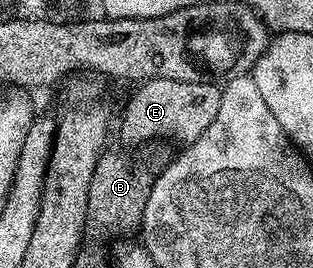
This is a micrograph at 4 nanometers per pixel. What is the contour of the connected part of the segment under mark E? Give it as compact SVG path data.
M153 77L149 81L140 82L137 89L129 97L129 102L125 105L125 114L121 117L121 133L129 141L149 141L152 137L173 136L180 143L188 143L199 139L207 127L211 127L211 122L215 119L215 114L219 111L221 102L222 86L212 80L203 81L180 81L179 79L159 79Z

